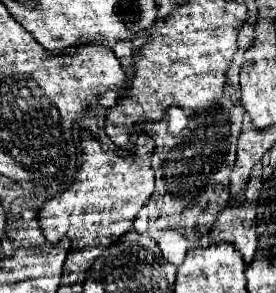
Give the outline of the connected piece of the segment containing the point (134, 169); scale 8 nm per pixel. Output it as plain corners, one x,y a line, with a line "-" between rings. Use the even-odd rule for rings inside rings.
141,133
131,155
105,153
91,135
81,135
83,145
83,163
75,185
71,185
59,197
47,201
39,213
39,225
47,241
61,241
63,237
71,239
69,257
65,271
83,271
91,269
93,261
109,247
113,241
123,237
133,229
133,219
139,209
153,195
153,169
149,159
137,159
139,155
151,153
153,141

